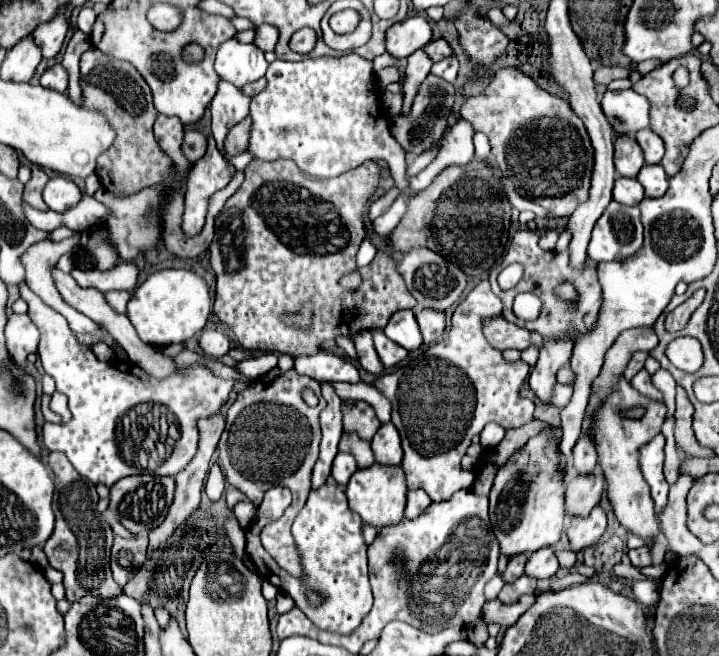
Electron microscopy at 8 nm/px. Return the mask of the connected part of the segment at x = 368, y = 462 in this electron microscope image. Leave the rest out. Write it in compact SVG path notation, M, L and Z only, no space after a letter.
M343 433L343 439L339 441L339 451L351 453L359 467L371 467L375 463L369 441L361 439L357 433Z

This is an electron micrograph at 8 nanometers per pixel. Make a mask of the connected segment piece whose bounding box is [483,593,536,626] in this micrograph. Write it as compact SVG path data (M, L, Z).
M525 594L513 605L502 604L499 599L494 599L483 607L483 619L485 623L510 624L517 623L519 617L535 603L536 594Z

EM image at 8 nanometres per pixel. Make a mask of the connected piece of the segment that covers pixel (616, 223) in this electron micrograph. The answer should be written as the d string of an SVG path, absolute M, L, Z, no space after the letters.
M613 201L605 209L605 213L599 217L599 221L595 223L587 255L595 263L615 261L615 259L621 261L621 259L635 255L639 251L641 243L643 243L643 225L639 221L639 207L627 207L627 205L619 205L617 201Z

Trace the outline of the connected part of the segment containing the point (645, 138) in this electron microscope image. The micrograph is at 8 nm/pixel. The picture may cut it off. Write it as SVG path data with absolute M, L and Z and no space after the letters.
M643 129L637 133L637 143L643 149L645 163L659 163L661 161L665 147L663 147L663 141L659 135L655 135L651 129Z

